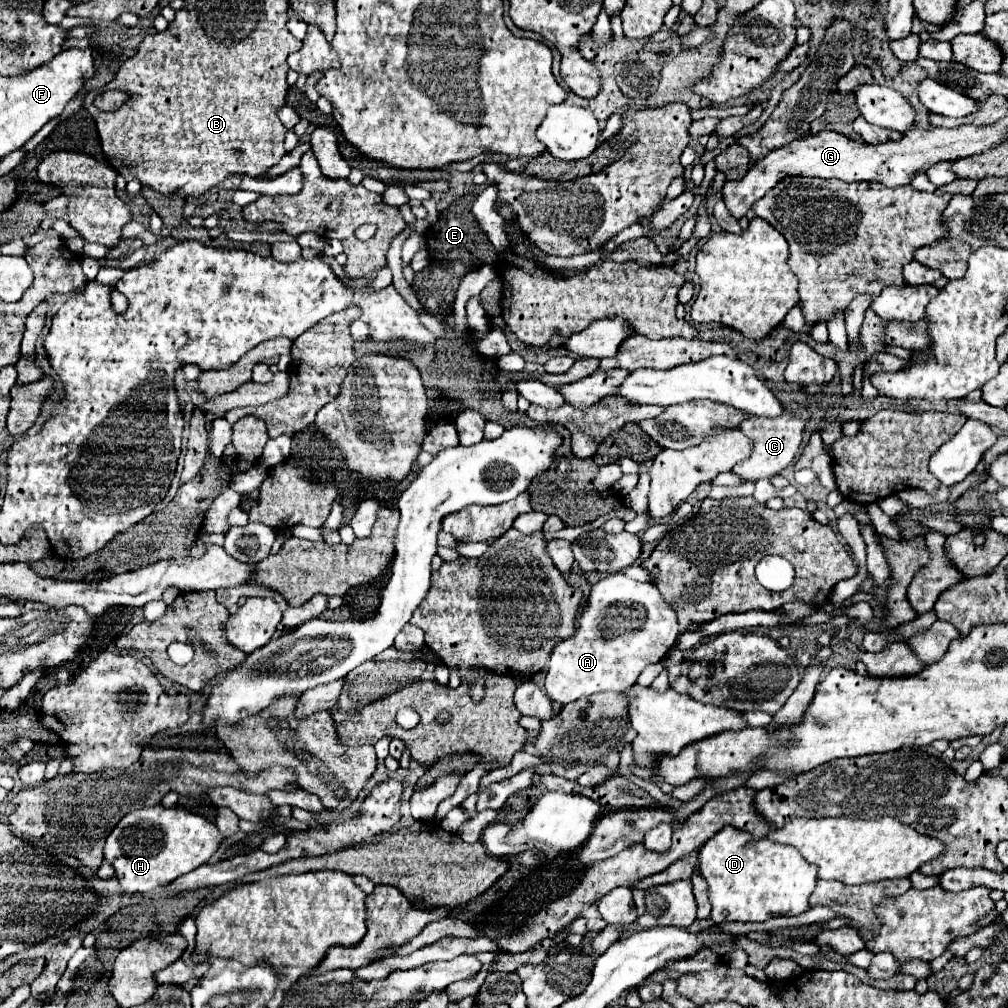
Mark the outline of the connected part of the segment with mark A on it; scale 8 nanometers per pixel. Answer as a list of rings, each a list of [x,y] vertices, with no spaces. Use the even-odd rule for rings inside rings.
[[[622,572],[610,574],[592,584],[574,636],[554,646],[548,662],[546,694],[560,704],[570,704],[580,696],[626,690],[648,664],[660,662],[668,654],[678,636],[676,612],[650,582],[630,580]]]

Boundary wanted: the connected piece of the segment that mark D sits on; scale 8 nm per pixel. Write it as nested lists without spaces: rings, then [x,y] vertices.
[[[724,826],[714,838],[700,848],[700,868],[708,882],[712,920],[714,922],[766,922],[774,916],[798,916],[808,910],[808,898],[816,886],[816,866],[806,862],[794,846],[770,842],[768,838],[752,840],[750,832],[742,832],[734,826]]]

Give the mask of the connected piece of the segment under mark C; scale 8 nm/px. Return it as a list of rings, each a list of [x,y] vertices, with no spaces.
[[[790,404],[786,406],[786,414],[780,414],[778,418],[758,418],[754,414],[748,416],[748,420],[742,422],[742,432],[754,440],[754,450],[752,456],[742,460],[732,468],[740,478],[744,480],[760,480],[760,478],[770,478],[774,474],[780,474],[786,466],[790,466],[800,452],[800,442],[802,442],[802,432],[806,422],[810,420],[810,410],[806,406],[800,406],[798,410],[792,410]]]

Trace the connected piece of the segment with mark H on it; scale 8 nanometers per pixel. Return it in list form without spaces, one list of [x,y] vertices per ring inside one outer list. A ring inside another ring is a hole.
[[[162,804],[144,806],[144,808],[138,808],[130,814],[126,814],[116,824],[116,828],[110,832],[110,836],[106,838],[106,844],[104,844],[104,860],[114,866],[122,892],[126,892],[126,894],[150,892],[150,888],[162,888],[162,886],[170,884],[174,878],[206,864],[220,842],[222,842],[222,834],[218,832],[218,828],[214,824],[210,824],[208,820],[204,820],[202,816],[190,814],[182,808],[164,808]]]

